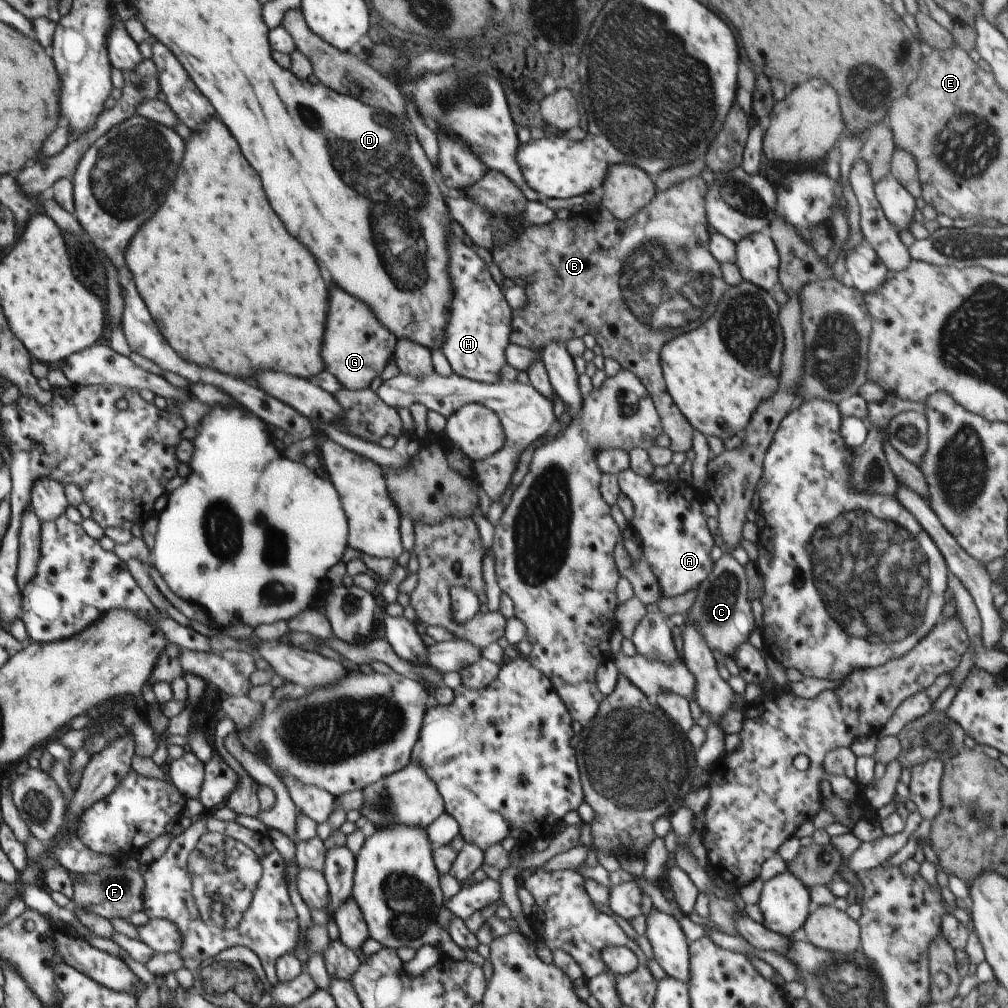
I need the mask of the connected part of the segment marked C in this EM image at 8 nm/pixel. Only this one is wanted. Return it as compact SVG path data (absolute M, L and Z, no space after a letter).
M723 554L715 562L708 578L698 585L696 599L684 615L686 620L697 627L711 651L718 650L732 658L737 648L746 643L750 633L758 628L750 601L745 568L732 555Z

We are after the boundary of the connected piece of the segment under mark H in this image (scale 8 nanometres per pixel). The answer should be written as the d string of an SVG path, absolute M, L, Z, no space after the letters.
M452 233L449 235L449 271L451 281L455 288L455 293L451 299L451 317L446 327L447 339L441 348L444 356L448 359L454 373L458 376L469 378L479 383L498 383L500 380L500 370L507 364L506 347L510 342L512 332L513 309L508 304L505 294L500 286L496 284L488 265L476 253L476 248L460 240Z

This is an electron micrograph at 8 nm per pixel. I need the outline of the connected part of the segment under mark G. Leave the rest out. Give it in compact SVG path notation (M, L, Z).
M338 288L332 290L322 358L325 370L333 374L344 388L374 387L385 366L393 360L396 345L397 338L378 318L374 318L371 308Z

